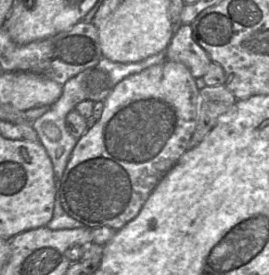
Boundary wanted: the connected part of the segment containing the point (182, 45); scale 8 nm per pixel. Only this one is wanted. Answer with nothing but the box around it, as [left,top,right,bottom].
[166,25,211,79]

